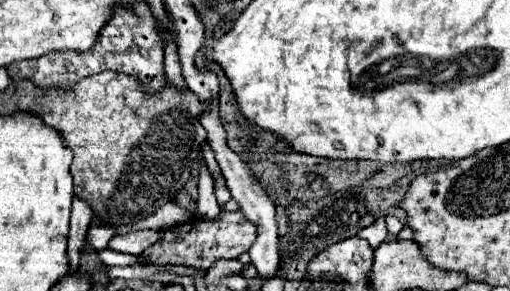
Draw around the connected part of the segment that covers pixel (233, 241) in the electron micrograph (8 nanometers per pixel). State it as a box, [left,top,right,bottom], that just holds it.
[141,210,257,270]

